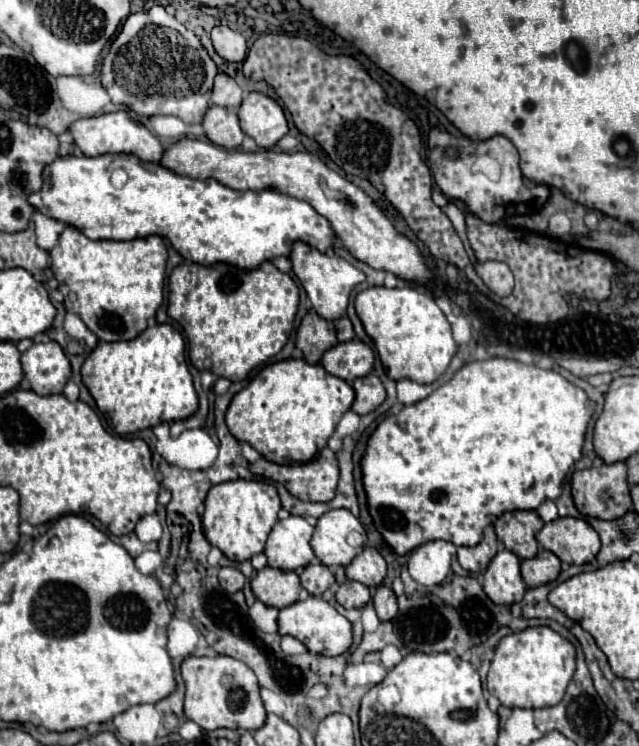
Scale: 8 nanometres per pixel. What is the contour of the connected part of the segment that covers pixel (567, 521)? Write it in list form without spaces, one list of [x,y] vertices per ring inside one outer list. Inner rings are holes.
[[[556,518],[538,532],[538,544],[554,552],[562,562],[586,564],[600,550],[600,538],[582,518]]]

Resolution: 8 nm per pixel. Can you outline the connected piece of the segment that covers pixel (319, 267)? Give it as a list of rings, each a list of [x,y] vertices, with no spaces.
[[[294,242],[292,244],[292,252],[290,252],[290,262],[292,262],[292,270],[298,276],[300,284],[304,286],[314,310],[324,318],[324,320],[336,320],[346,312],[348,306],[348,298],[350,292],[356,284],[364,282],[364,272],[360,272],[356,266],[352,266],[350,262],[346,262],[340,256],[328,256],[320,250],[316,250],[314,246],[306,244],[306,242]]]

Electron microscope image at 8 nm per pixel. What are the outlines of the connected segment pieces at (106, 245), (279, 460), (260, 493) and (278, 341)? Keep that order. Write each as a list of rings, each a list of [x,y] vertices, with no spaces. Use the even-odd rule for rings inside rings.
[[[68,226],[50,250],[50,270],[58,280],[58,290],[64,294],[66,310],[78,314],[98,340],[132,340],[146,330],[148,320],[162,304],[164,250],[160,236],[134,238],[130,242],[90,240],[80,230]]]
[[[282,360],[262,368],[254,380],[242,388],[230,402],[226,410],[226,424],[232,436],[240,442],[248,442],[256,448],[266,460],[274,464],[296,464],[312,460],[320,448],[326,446],[326,440],[332,436],[340,416],[350,410],[354,402],[354,390],[342,378],[330,376],[320,364],[306,364],[304,360]]]
[[[232,480],[232,482],[216,484],[210,488],[204,504],[206,504],[206,510],[202,514],[202,532],[204,532],[206,540],[210,540],[212,546],[220,548],[222,554],[232,562],[250,560],[254,554],[260,554],[264,550],[266,538],[268,538],[272,526],[276,524],[278,510],[280,510],[280,498],[278,498],[276,488],[264,480]]]
[[[182,262],[168,278],[168,316],[174,318],[186,332],[190,342],[190,362],[198,370],[210,370],[218,376],[226,376],[232,382],[244,380],[254,368],[276,356],[288,340],[298,310],[298,286],[280,272],[272,262],[262,262],[254,270],[242,270],[230,264],[200,266]]]

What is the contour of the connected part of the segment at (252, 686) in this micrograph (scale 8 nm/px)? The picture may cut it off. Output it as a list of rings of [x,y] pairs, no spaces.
[[[188,656],[182,662],[182,678],[186,684],[184,714],[188,720],[196,722],[202,730],[216,728],[244,728],[258,730],[266,720],[266,710],[260,700],[260,686],[256,674],[240,660],[230,656],[196,658]]]

